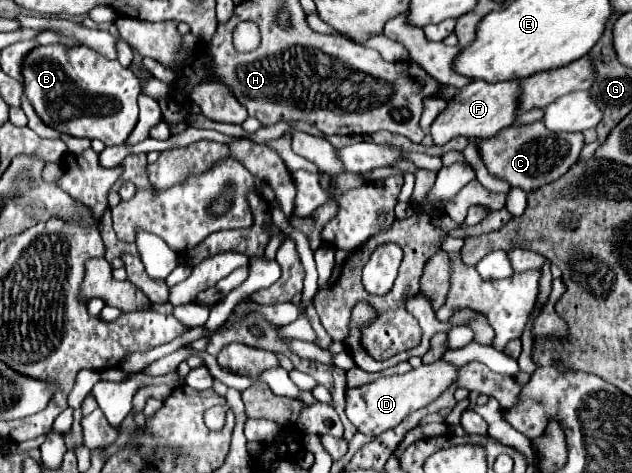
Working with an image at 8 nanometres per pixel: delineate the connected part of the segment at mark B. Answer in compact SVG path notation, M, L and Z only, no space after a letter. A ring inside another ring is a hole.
M63 44L37 46L25 56L21 76L25 84L25 96L35 108L37 116L49 128L54 128L60 133L77 138L99 139L106 146L119 146L127 140L127 136L137 124L139 116L137 98L141 92L139 78L133 74L133 70L121 66L117 60L107 60L87 46L73 46L73 48L67 48Z

